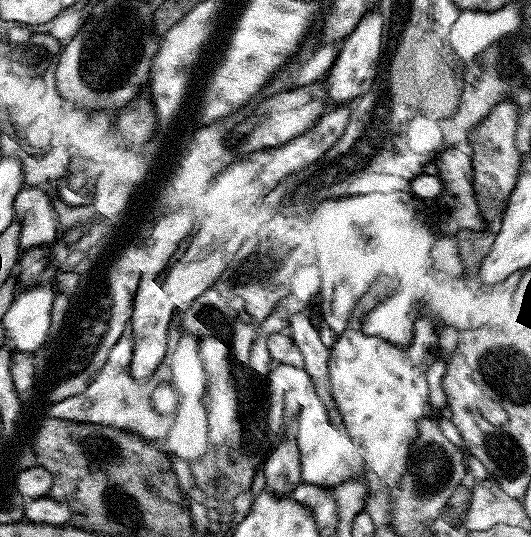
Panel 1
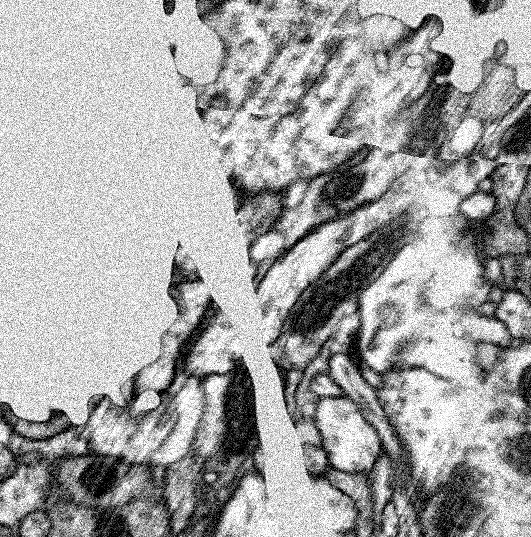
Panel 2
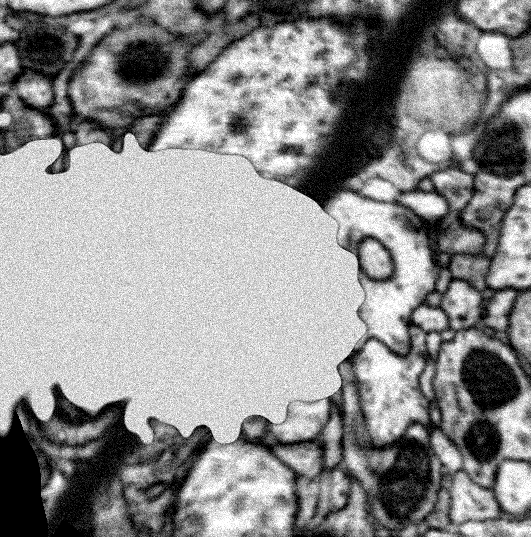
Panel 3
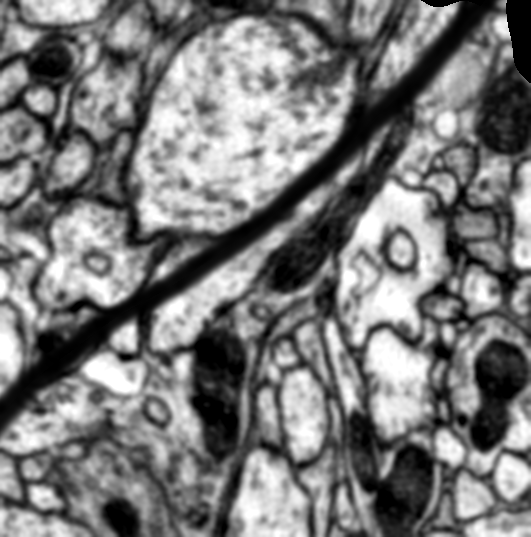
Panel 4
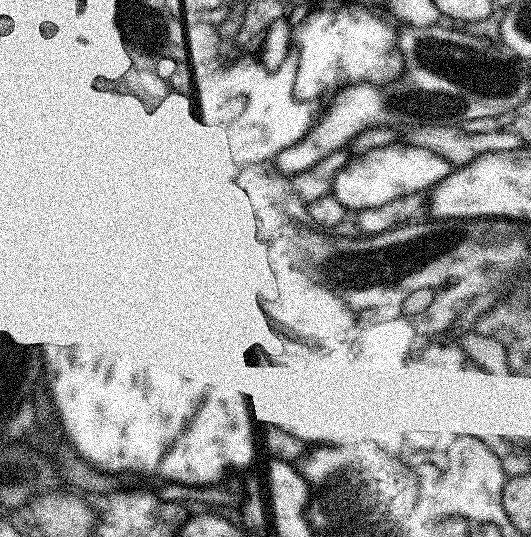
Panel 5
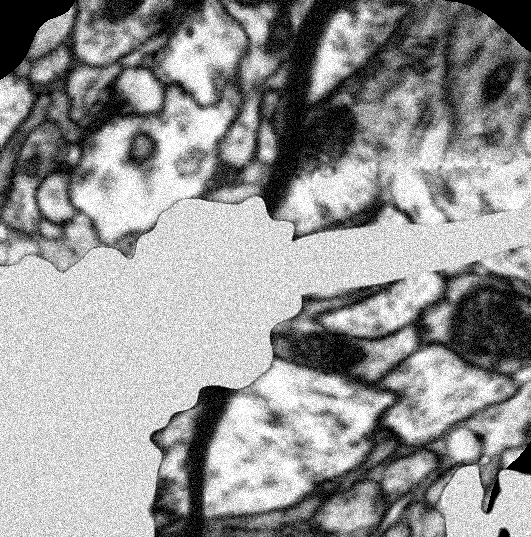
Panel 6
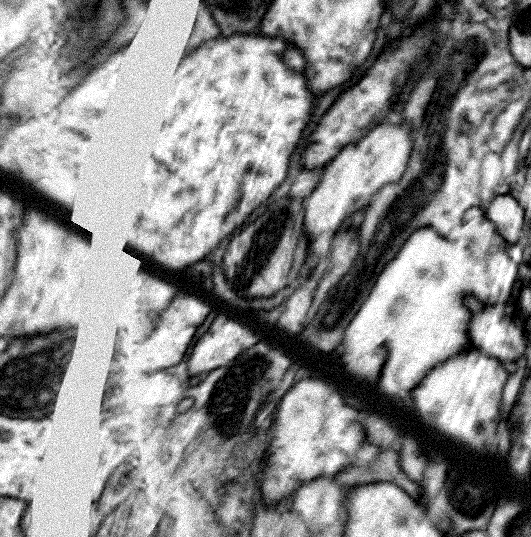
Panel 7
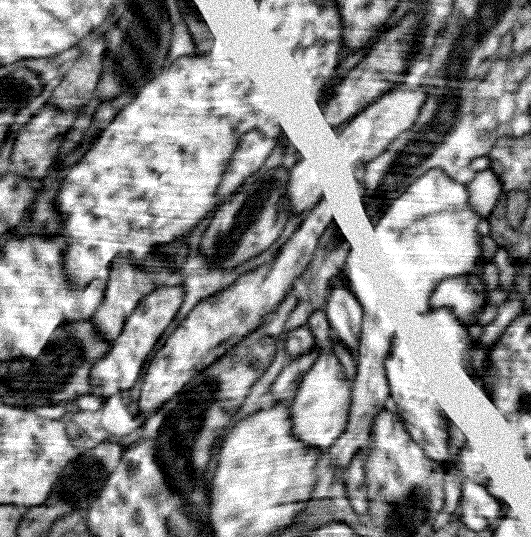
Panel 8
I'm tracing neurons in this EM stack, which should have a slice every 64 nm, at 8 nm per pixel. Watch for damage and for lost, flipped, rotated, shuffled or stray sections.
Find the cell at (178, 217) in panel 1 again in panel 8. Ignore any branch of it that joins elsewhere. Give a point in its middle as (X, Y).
(122, 367)

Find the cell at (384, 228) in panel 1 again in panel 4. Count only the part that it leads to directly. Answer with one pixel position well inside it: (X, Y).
(383, 296)

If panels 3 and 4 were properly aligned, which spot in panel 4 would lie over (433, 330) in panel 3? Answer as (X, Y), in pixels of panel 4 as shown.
(449, 317)

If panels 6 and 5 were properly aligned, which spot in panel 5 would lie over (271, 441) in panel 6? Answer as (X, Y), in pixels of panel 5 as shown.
(172, 397)

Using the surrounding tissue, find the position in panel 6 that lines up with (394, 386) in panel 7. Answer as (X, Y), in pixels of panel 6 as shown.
(228, 108)

